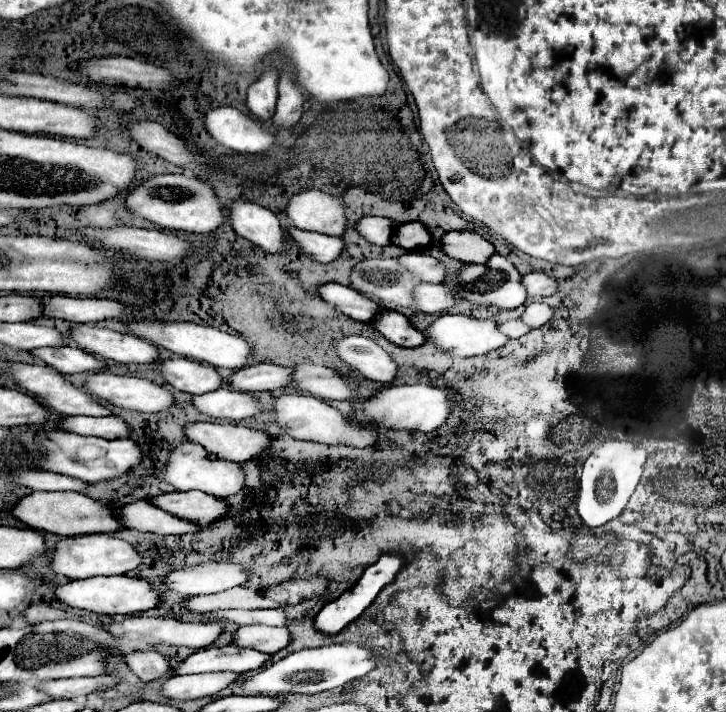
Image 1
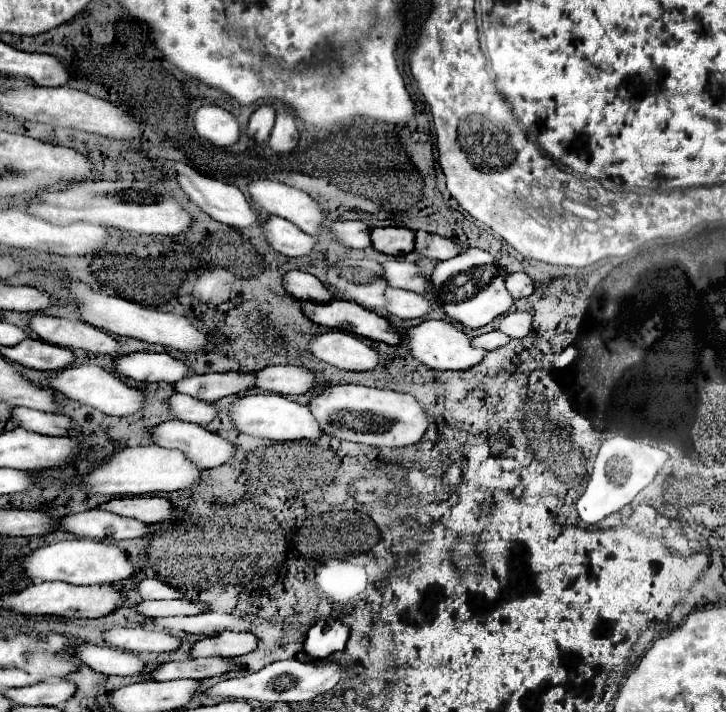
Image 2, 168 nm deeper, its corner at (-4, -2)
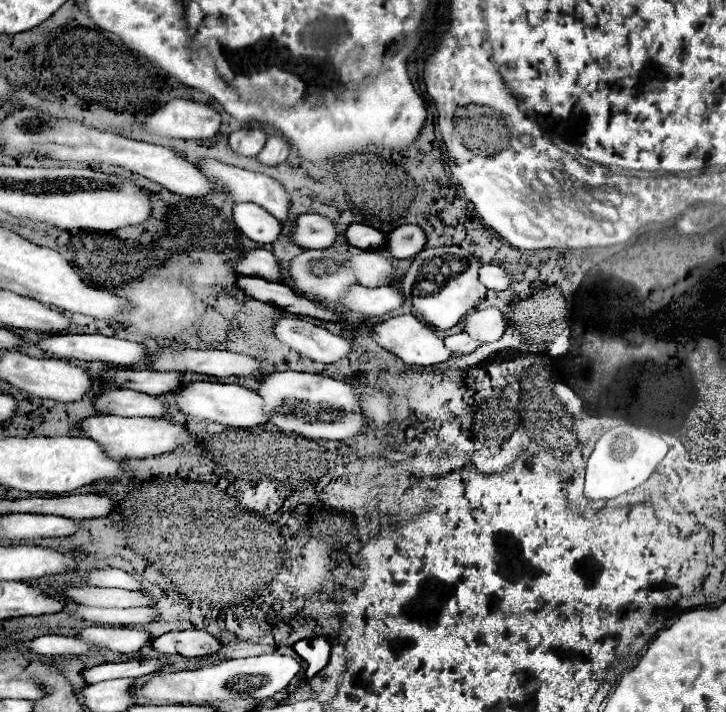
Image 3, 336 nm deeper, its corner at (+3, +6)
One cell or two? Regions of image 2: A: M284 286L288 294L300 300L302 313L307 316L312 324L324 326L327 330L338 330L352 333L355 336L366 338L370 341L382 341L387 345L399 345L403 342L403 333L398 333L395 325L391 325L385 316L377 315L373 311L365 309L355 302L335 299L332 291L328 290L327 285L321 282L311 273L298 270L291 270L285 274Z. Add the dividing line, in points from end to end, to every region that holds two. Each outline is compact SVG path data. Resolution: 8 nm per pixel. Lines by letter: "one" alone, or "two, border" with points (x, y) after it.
A: two, border (334, 299), (328, 302), (311, 302), (308, 299), (300, 300)

